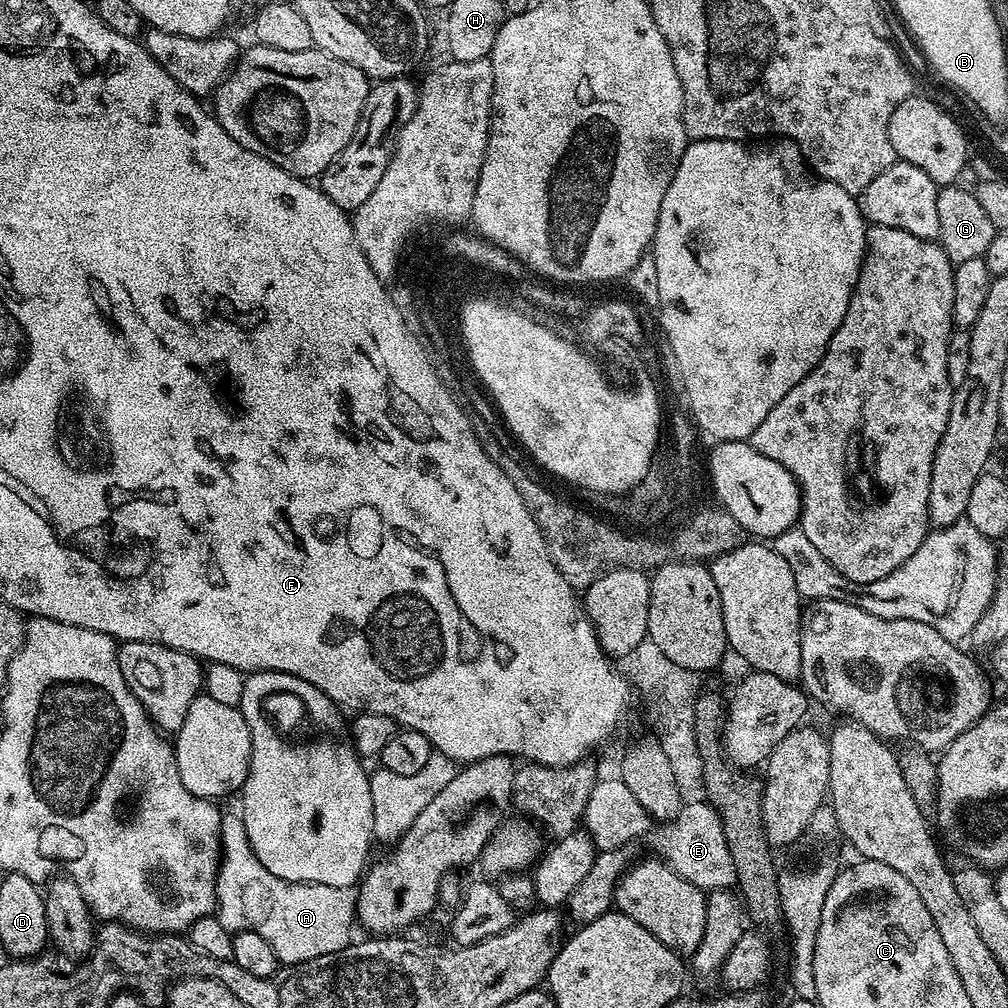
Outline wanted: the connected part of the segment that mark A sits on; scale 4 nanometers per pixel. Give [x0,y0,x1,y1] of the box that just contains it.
[216,815,357,965]

